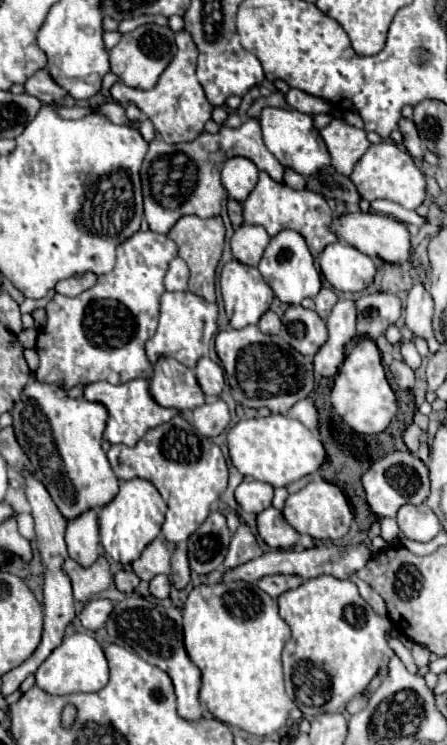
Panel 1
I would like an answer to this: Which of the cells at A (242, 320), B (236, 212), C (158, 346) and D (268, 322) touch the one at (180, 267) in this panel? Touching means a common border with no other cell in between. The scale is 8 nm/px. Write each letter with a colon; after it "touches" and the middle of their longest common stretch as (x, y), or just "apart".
A: apart
B: apart
C: touches (176, 291)
D: apart

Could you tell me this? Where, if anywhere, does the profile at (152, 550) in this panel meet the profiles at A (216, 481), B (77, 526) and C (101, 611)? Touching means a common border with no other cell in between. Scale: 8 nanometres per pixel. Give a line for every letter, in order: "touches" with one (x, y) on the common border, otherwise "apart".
A: touches (164, 540)
B: apart
C: apart

